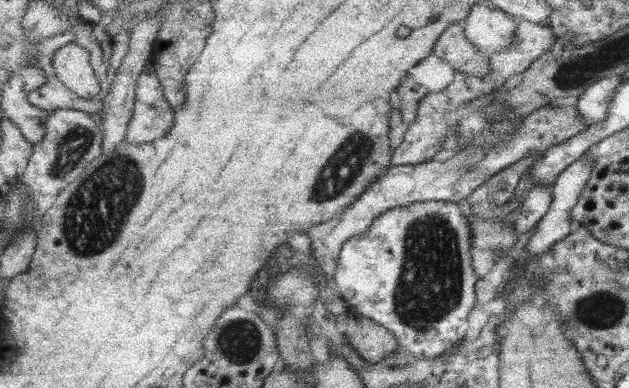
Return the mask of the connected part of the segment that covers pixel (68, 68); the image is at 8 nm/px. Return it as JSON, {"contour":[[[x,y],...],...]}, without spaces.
{"contour":[[[70,43],[54,55],[52,63],[58,78],[79,96],[93,98],[102,90],[86,47]]]}

